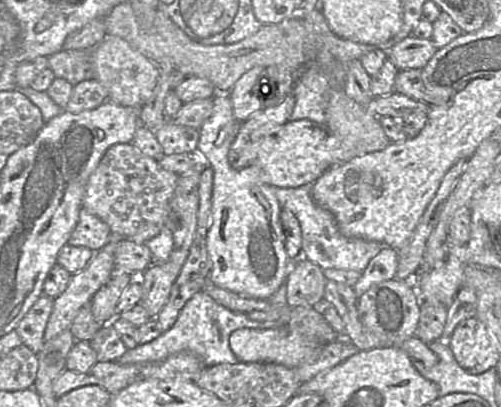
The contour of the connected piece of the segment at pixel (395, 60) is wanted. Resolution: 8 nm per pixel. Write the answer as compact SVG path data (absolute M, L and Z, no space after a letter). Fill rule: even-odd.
M408 36L397 42L387 51L388 60L397 69L422 69L438 49L431 39Z

